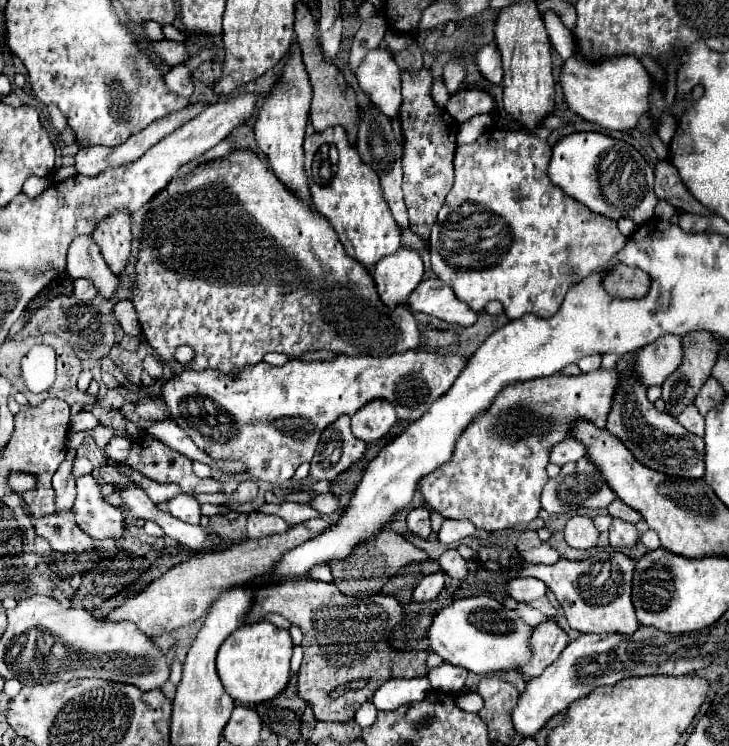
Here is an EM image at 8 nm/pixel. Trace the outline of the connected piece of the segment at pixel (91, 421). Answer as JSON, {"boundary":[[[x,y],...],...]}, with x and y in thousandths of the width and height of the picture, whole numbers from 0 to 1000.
{"boundary":[[[111,551],[97,560],[96,576],[100,579],[126,576],[136,568],[136,563],[125,552]]]}

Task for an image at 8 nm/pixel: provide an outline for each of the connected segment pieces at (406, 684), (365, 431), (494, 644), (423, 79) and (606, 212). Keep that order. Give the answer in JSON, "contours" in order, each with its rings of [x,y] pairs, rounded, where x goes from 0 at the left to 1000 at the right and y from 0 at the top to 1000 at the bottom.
{"contours":[[[[542,909],[531,912],[520,920],[512,933],[512,944],[517,952],[542,952],[561,941],[575,941],[591,925],[586,909]]],[[[509,536],[503,544],[492,547],[492,552],[481,558],[481,576],[490,587],[501,592],[514,592],[525,587],[542,566],[545,555],[536,539]]],[[[674,799],[635,802],[605,815],[588,842],[588,869],[610,887],[635,893],[649,903],[693,903],[715,901],[717,890],[728,882],[728,847],[731,839],[715,831],[706,818],[693,815]]],[[[578,94],[575,99],[553,99],[553,139],[547,161],[556,182],[553,201],[553,263],[561,284],[561,306],[580,322],[588,322],[591,306],[599,295],[599,284],[610,271],[613,257],[621,249],[621,206],[624,182],[630,166],[602,145],[591,131],[591,97]]],[[[789,177],[764,188],[753,217],[753,239],[811,284],[841,295],[857,290],[871,300],[882,300],[896,292],[901,276],[893,223],[866,193],[824,177]]]]}

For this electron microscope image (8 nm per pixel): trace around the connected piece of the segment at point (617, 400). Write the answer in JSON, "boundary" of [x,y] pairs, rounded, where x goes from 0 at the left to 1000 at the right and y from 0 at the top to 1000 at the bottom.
{"boundary":[[[871,475],[855,477],[846,488],[846,499],[849,499],[849,523],[841,531],[841,544],[833,558],[830,574],[841,584],[846,584],[879,622],[920,638],[964,641],[967,638],[964,587],[942,579],[926,560],[920,560],[915,552],[904,552],[888,536],[888,517],[877,509],[871,499]]]}

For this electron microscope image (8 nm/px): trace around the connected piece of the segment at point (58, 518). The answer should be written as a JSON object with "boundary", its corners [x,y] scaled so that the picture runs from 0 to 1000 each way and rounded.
{"boundary":[[[97,681],[56,692],[48,697],[51,718],[62,721],[78,740],[114,740],[130,737],[130,727],[103,702],[103,686]]]}

